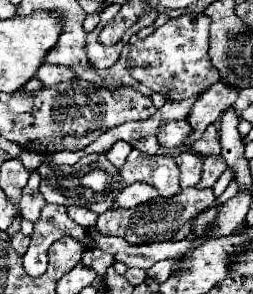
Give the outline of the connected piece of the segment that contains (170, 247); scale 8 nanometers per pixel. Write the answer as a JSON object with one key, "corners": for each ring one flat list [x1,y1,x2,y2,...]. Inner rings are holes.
{"corners":[[92,228,92,234,86,234,86,242,92,248,110,252,118,262,124,262,128,268,152,268,158,260,182,258,186,254,186,250,190,250,190,246,194,242,194,234,190,232,190,236,180,242,156,242,156,244,130,246,130,244,126,244,124,238,102,236]]}

